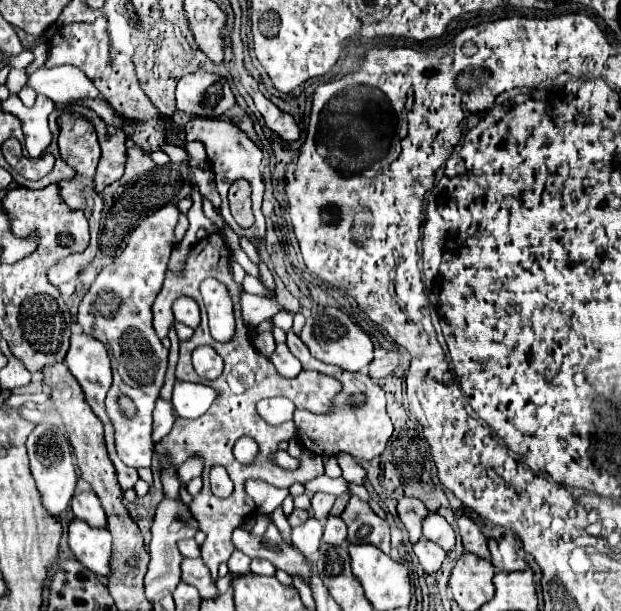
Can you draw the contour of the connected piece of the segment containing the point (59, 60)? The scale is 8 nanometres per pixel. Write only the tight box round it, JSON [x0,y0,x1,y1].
[45,17,109,79]

